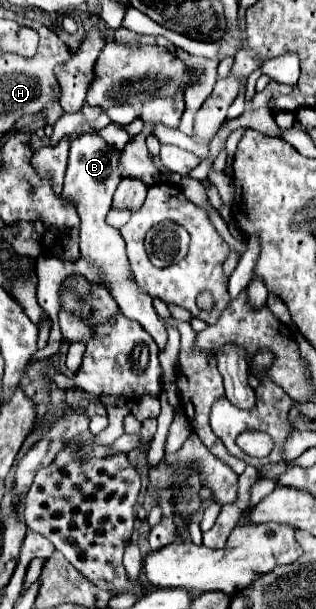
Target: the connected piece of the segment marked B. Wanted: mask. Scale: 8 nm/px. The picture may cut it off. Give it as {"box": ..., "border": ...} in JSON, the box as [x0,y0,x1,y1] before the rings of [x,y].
{"box":[31,133,167,363],"border":[[[83,133],[75,141],[71,141],[69,163],[67,163],[67,173],[65,173],[65,187],[63,187],[61,197],[65,201],[71,201],[81,217],[81,257],[75,263],[45,254],[41,254],[37,259],[37,277],[39,277],[37,301],[41,309],[51,317],[53,326],[46,347],[37,350],[31,363],[51,357],[59,350],[62,334],[58,323],[61,309],[58,291],[65,275],[71,275],[71,273],[79,273],[91,283],[103,285],[111,293],[115,303],[119,305],[121,313],[127,319],[135,319],[155,339],[159,349],[163,349],[167,343],[167,329],[151,305],[151,297],[145,291],[141,291],[131,277],[131,267],[129,267],[129,259],[125,253],[125,241],[121,233],[105,223],[105,217],[111,209],[111,197],[121,181],[117,167],[119,167],[119,153],[111,151],[109,145],[99,137],[99,133]]]}

